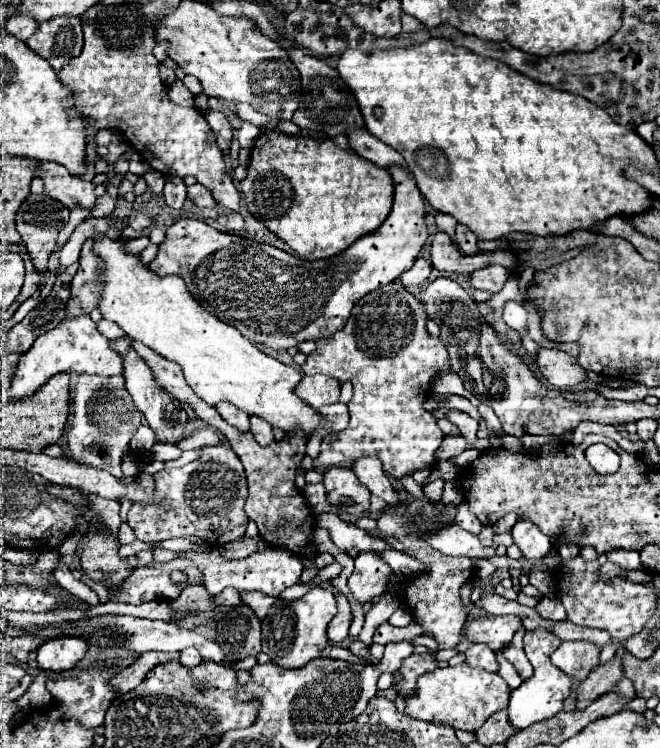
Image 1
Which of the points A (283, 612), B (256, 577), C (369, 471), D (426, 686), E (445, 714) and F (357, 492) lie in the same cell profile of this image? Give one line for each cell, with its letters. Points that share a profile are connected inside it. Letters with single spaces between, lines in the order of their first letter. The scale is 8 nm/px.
A
B
C
D E
F

